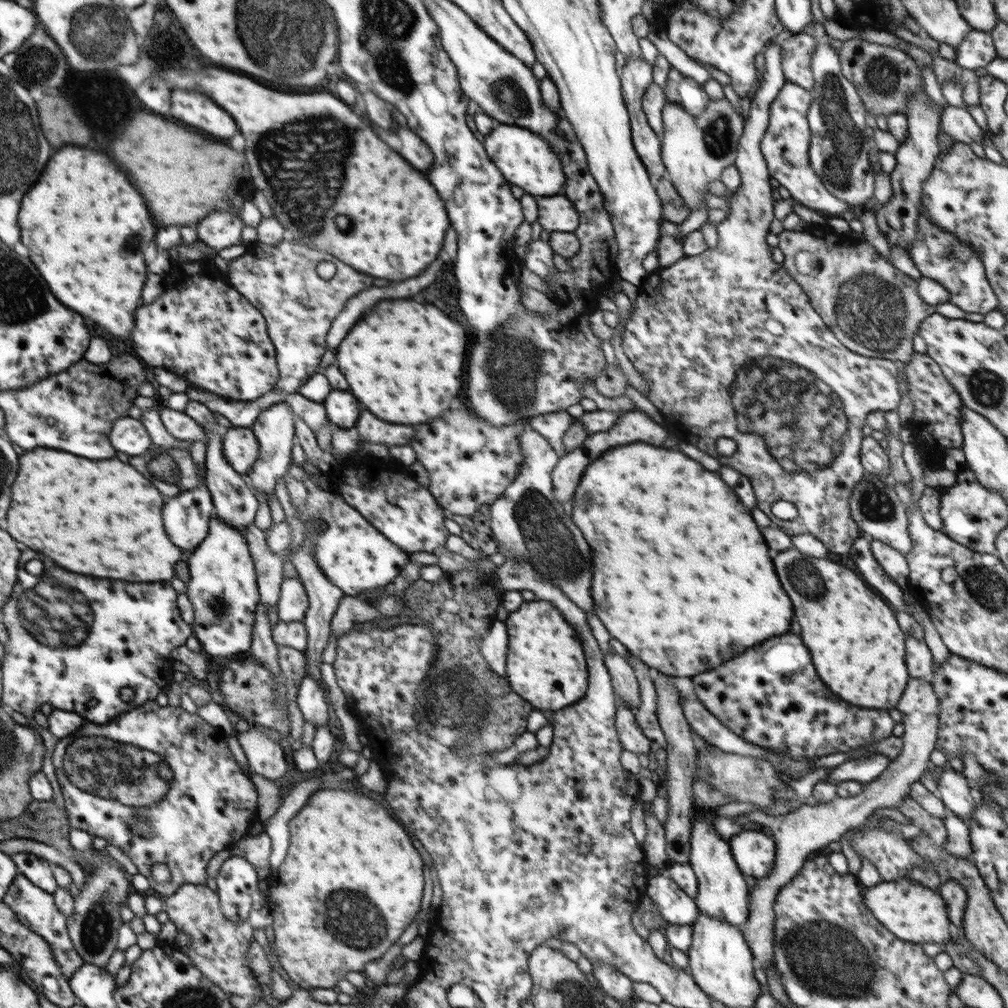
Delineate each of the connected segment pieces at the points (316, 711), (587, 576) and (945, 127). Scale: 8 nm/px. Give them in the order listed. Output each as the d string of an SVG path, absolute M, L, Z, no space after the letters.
M306 675L300 683L297 701L303 718L315 727L328 723L328 704L324 691L310 676Z
M534 429L519 436L524 463L514 482L490 506L490 526L505 558L525 562L560 588L584 612L592 612L592 554L582 532L566 518L562 502L553 493L551 474L559 462L550 443Z
M966 105L962 107L946 106L940 119L940 132L949 134L954 142L967 142L969 145L976 141L982 144L982 136L987 134L975 123Z

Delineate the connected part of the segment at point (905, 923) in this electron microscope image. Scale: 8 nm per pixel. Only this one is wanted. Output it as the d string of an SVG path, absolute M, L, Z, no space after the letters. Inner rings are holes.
M903 877L897 882L885 882L865 888L865 903L872 914L892 934L904 942L923 945L925 943L948 943L953 925L948 918L947 904L942 895L910 878Z

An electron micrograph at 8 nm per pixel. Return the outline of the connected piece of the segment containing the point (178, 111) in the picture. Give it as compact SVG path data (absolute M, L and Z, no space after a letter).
M172 90L172 116L188 126L204 130L216 138L232 138L236 134L236 122L208 96L190 90Z

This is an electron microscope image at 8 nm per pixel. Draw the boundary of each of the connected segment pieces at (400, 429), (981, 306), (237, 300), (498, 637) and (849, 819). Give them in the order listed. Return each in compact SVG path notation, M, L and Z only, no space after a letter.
M368 410L360 414L360 420L355 427L365 442L374 442L374 444L404 446L414 436L414 428L400 426L400 424L388 424L372 416Z
M924 208L917 218L917 233L911 242L909 255L915 262L921 276L936 280L950 293L949 302L956 304L966 313L986 314L999 305L996 293L986 276L985 266L980 255L967 242L961 241L955 234L937 227L930 220Z
M226 278L226 288L198 288L196 294L190 294L190 288L186 290L176 290L178 296L172 294L172 288L168 292L163 292L150 304L144 304L136 310L136 324L130 340L134 344L136 356L142 361L144 365L149 365L155 368L165 368L170 372L174 372L178 377L183 378L189 386L197 389L208 390L212 394L216 394L222 398L232 398L234 401L254 401L260 399L264 394L274 391L276 384L278 384L279 368L277 367L276 352L274 344L271 342L267 332L267 325L264 317L260 311L248 302L229 282Z
M502 620L490 624L490 630L483 636L479 651L489 667L496 674L506 676L506 650L508 650L508 632Z
M909 678L906 690L902 693L895 706L902 713L902 724L905 731L902 736L903 749L894 761L890 761L888 768L873 782L865 783L863 789L851 797L836 797L828 804L801 805L800 808L790 811L783 816L769 816L761 810L746 812L750 822L761 824L770 829L774 836L776 848L774 868L768 876L757 880L754 887L749 889L749 915L742 930L748 949L760 966L768 968L775 966L774 934L775 912L773 909L775 896L786 884L798 875L801 866L815 852L831 842L840 841L842 835L866 823L874 811L881 808L894 809L902 805L909 796L910 785L918 782L926 770L931 766L930 754L936 748L939 729L939 698L932 688L930 679Z

